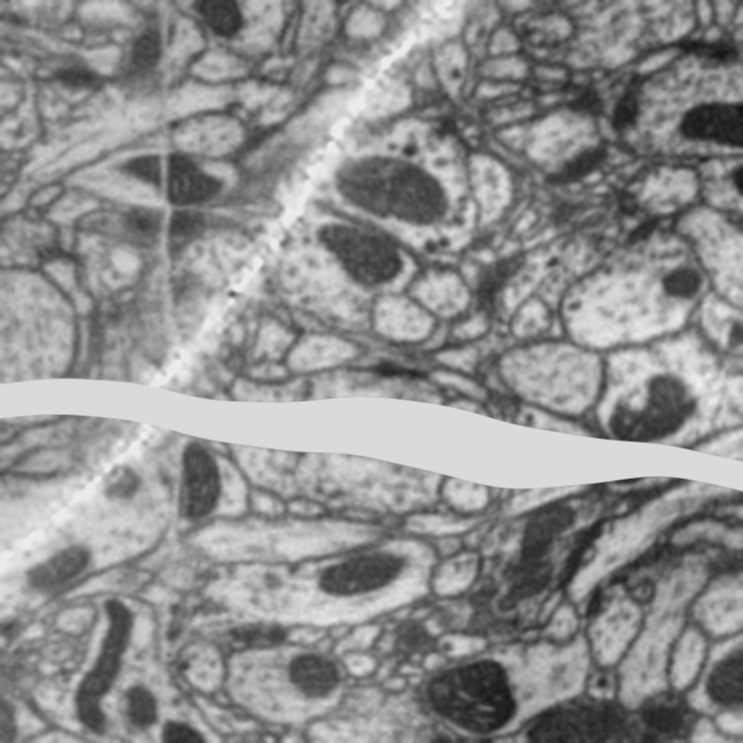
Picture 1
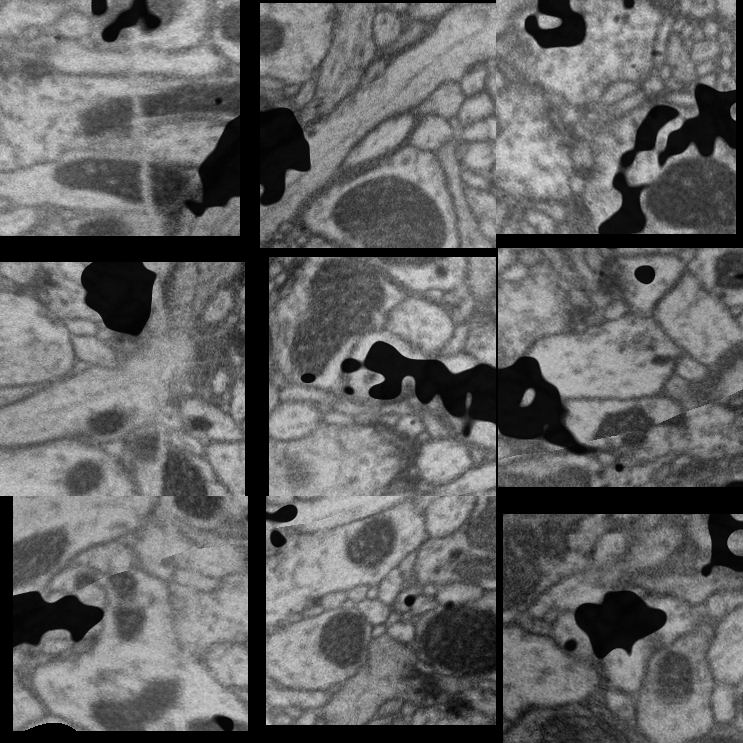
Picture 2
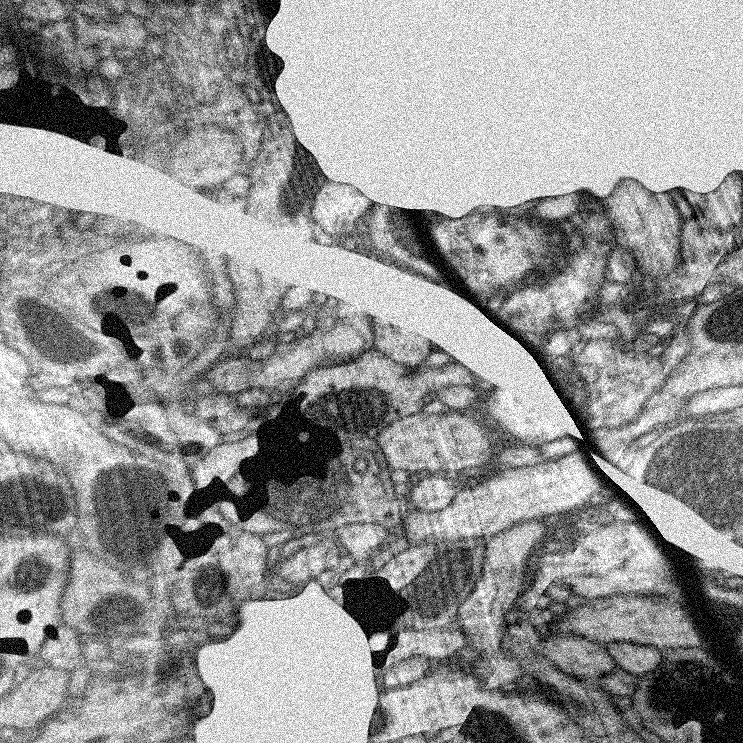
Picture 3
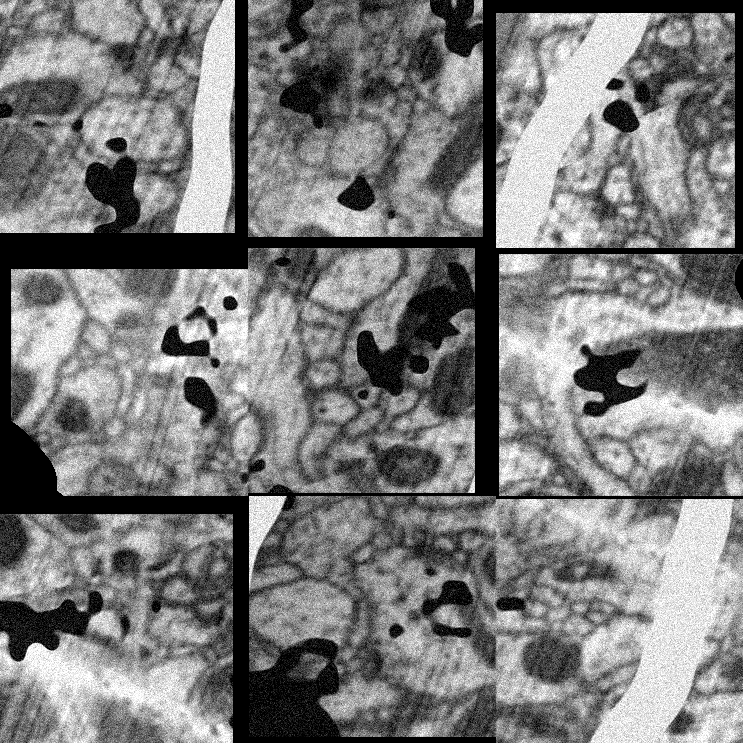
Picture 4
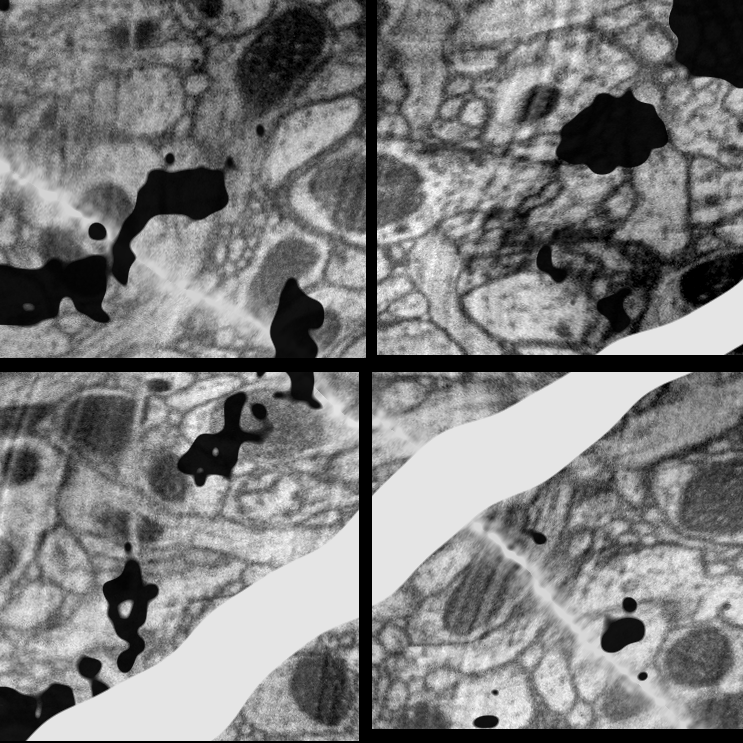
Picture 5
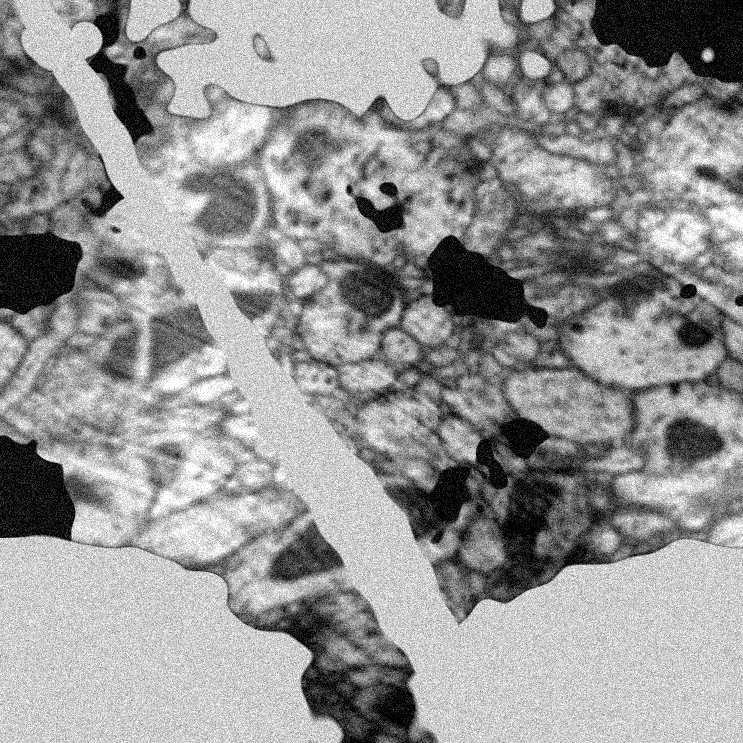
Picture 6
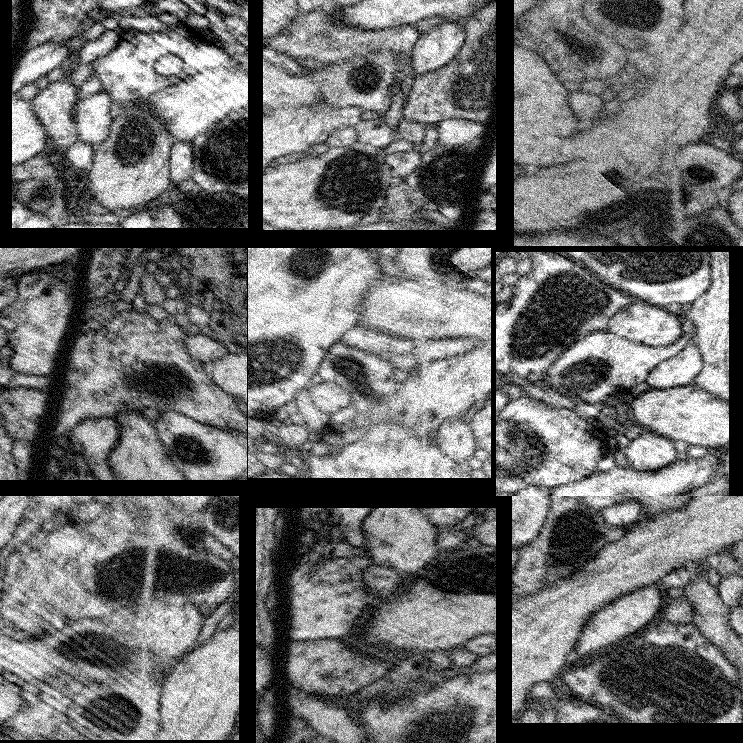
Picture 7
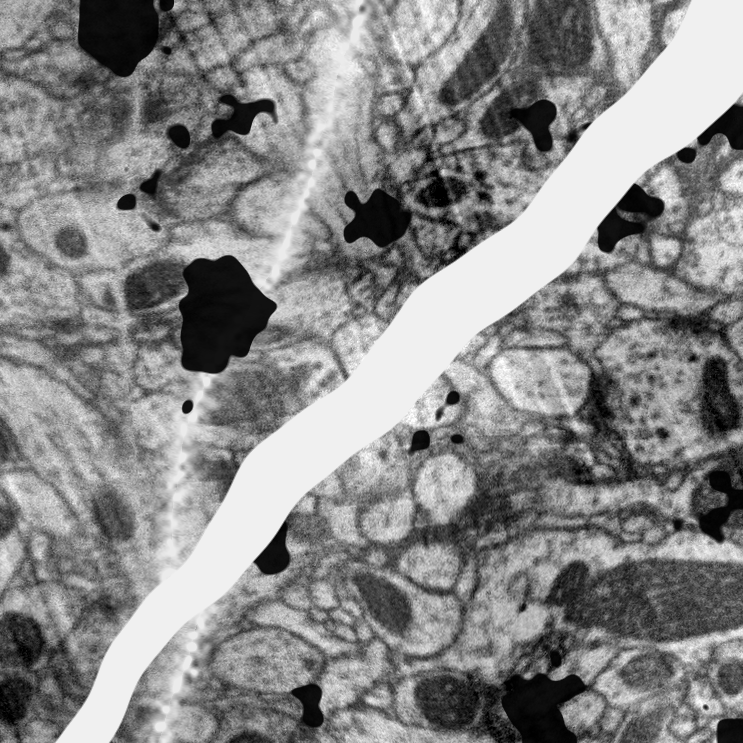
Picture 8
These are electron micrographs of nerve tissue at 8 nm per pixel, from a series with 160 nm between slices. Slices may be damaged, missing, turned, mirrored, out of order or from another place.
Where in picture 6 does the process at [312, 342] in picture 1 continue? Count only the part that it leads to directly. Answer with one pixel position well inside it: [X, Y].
[378, 375]

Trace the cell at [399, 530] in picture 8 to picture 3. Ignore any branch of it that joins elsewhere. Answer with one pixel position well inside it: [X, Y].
[363, 540]

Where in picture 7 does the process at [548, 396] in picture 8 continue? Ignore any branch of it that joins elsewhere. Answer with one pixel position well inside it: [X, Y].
[318, 600]

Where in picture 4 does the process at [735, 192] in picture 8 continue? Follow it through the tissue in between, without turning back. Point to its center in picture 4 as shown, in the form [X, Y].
[728, 157]

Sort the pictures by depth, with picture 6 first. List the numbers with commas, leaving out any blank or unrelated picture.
6, 1, 2, 7, 5, 3, 4, 8

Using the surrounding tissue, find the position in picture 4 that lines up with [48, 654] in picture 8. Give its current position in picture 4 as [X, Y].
[106, 424]

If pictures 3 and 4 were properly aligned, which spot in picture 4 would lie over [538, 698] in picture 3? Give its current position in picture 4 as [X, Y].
[586, 489]

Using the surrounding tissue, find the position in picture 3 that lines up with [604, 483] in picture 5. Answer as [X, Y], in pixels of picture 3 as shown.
[589, 497]

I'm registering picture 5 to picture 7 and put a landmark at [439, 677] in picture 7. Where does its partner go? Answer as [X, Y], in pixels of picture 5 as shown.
[738, 450]

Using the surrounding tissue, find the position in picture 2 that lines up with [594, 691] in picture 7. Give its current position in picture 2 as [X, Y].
[332, 225]

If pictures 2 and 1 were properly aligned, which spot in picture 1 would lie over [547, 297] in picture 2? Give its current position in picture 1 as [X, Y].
[566, 243]

